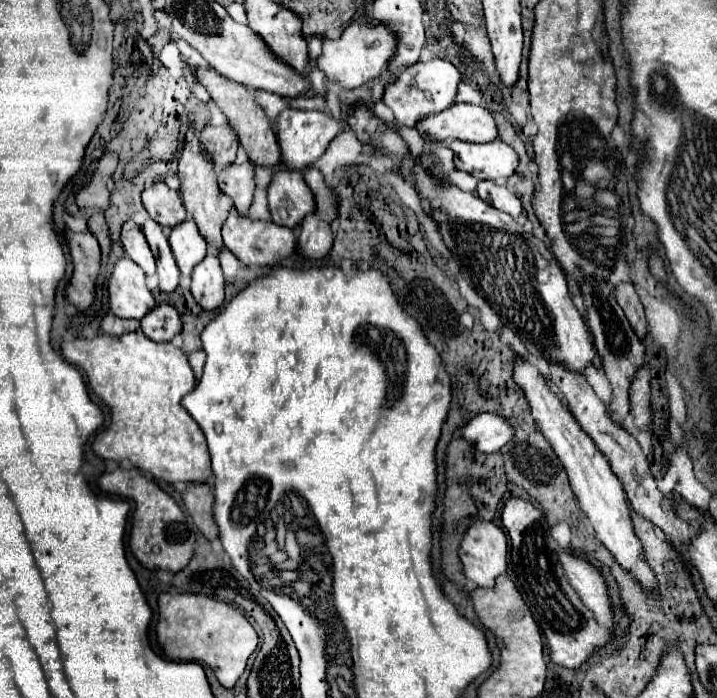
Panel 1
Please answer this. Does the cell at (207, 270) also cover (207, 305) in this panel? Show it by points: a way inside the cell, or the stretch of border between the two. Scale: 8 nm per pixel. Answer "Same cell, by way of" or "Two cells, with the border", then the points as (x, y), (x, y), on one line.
Same cell, by way of (216, 286)

